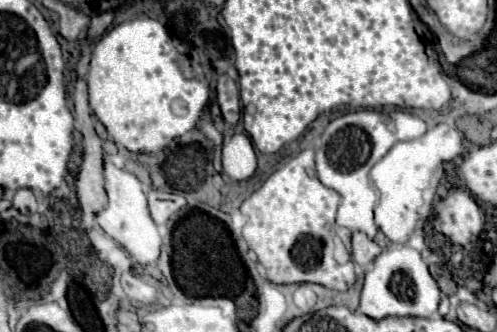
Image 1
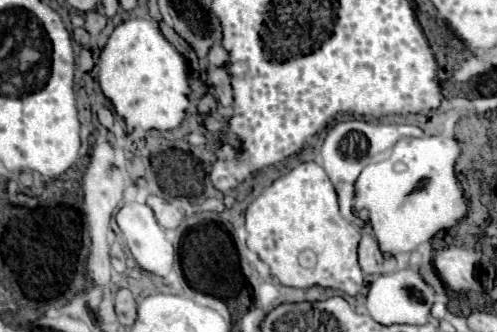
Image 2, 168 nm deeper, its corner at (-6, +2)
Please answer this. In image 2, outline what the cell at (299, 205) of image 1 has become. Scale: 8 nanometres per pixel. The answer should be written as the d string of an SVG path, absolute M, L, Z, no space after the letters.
M305 162L275 180L247 208L247 248L255 252L283 286L325 286L357 296L363 272L357 262L359 230L339 214L337 194L325 170Z

